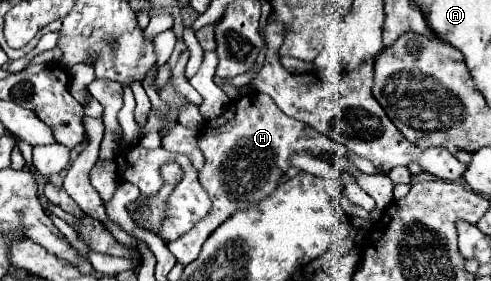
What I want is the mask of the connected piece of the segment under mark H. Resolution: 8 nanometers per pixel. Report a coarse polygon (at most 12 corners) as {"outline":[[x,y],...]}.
{"outline":[[248,93],[204,123],[212,209],[168,243],[182,265],[232,213],[272,195],[306,153],[344,145]]}

